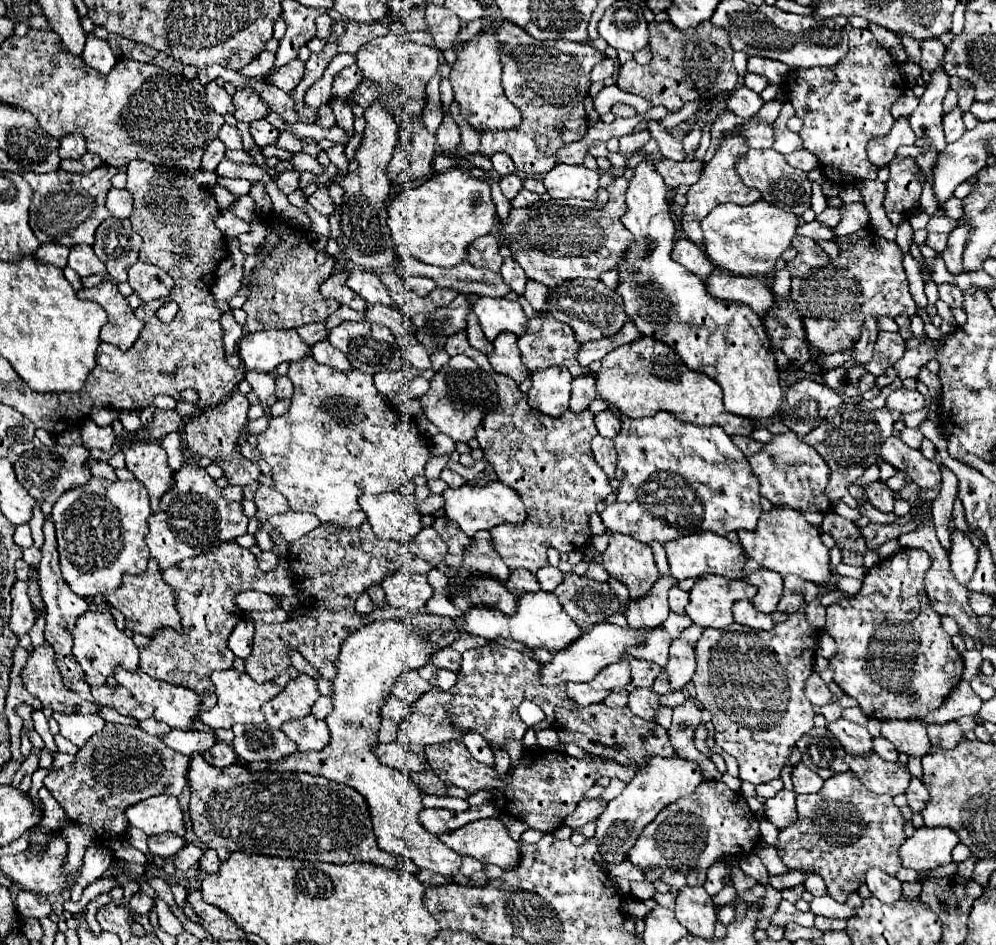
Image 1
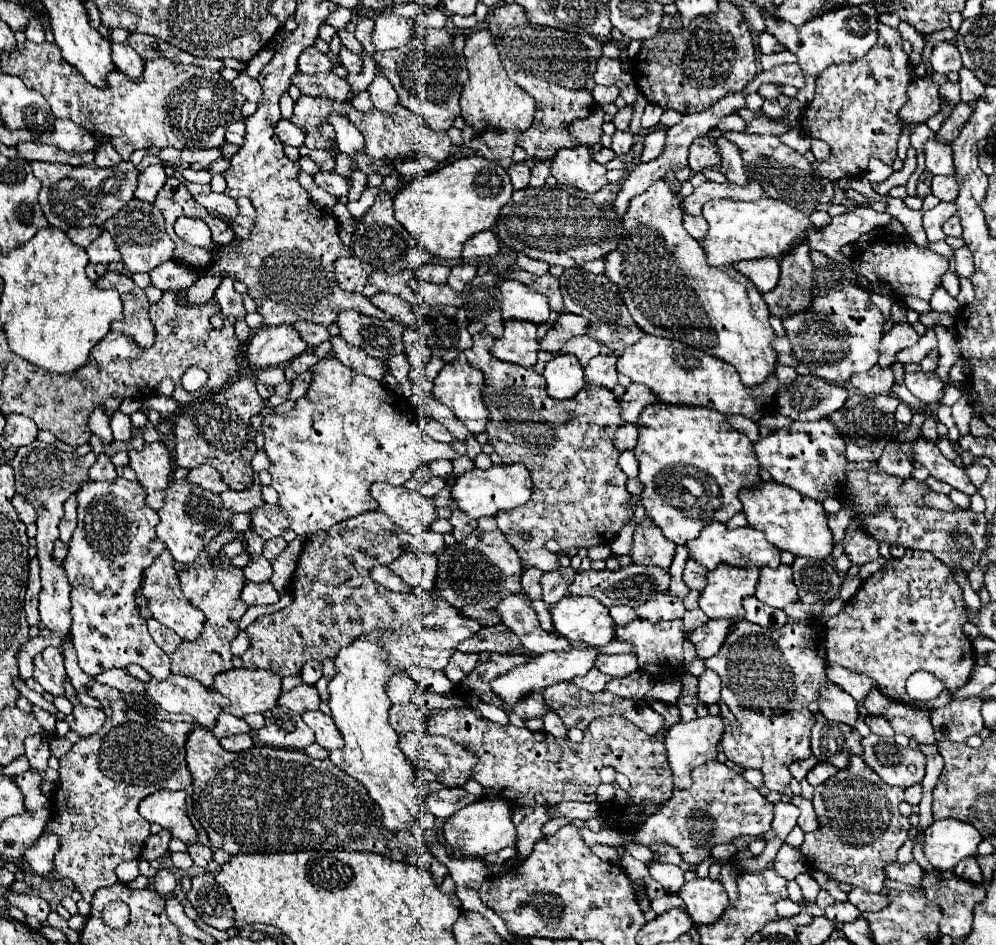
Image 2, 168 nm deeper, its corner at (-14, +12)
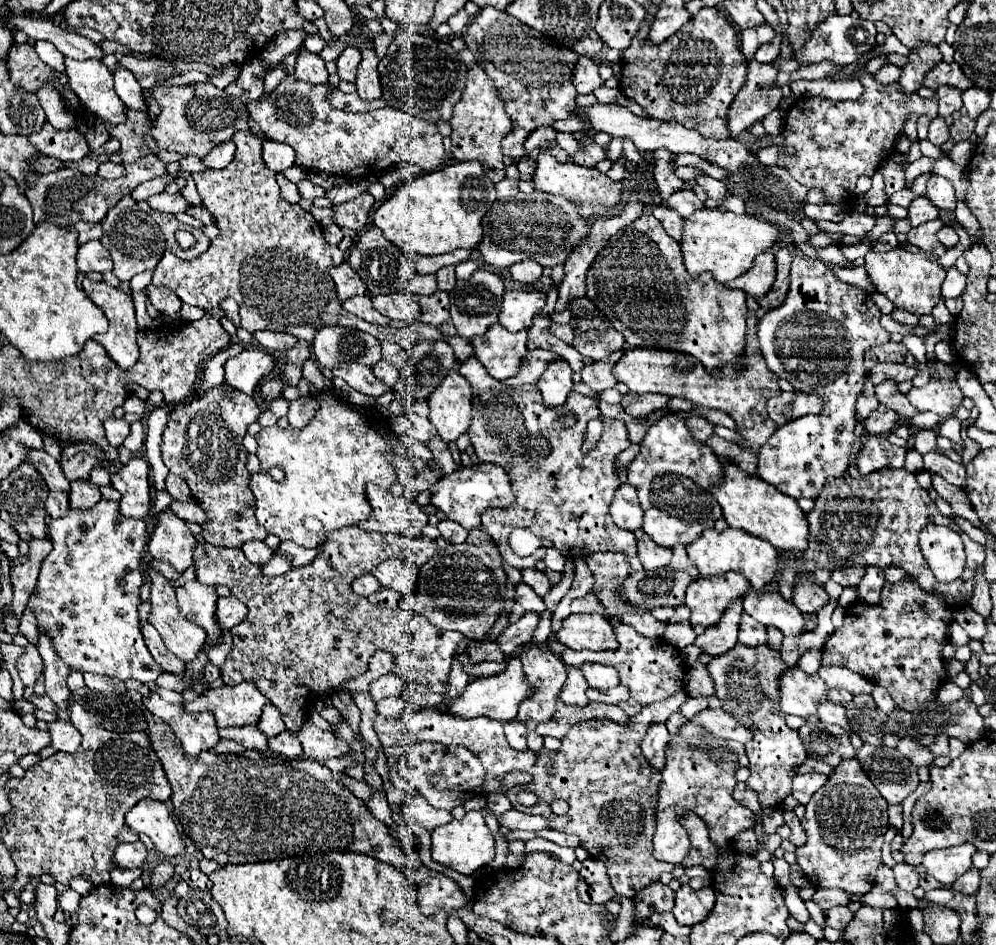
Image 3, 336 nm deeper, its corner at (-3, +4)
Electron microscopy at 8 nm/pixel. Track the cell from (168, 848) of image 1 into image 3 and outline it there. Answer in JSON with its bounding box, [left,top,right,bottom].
[113,842,147,870]

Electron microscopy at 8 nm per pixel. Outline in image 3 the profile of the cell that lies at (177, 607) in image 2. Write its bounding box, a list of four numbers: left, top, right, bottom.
[149,570,207,662]

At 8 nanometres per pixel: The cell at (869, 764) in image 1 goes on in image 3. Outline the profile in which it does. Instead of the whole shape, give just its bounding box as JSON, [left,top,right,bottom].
[857,744,919,804]

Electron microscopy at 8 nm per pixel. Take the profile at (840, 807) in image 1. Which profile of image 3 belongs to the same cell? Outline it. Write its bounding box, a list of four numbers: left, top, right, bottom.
[795,758,889,894]

